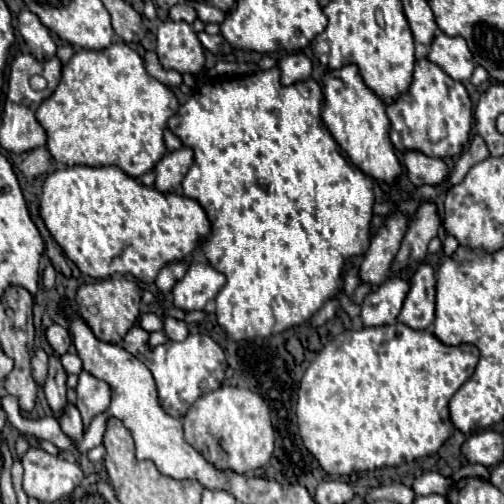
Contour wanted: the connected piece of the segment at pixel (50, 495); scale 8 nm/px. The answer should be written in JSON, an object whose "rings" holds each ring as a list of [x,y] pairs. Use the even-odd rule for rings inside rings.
{"rings":[[[31,446],[21,458],[23,464],[23,490],[39,502],[55,502],[73,492],[81,484],[83,472],[59,456],[47,454],[39,446]]]}

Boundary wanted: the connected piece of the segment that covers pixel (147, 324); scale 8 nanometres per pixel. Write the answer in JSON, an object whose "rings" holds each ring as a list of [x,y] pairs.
{"rings":[[[149,312],[149,314],[143,314],[141,320],[139,320],[141,328],[145,328],[147,332],[155,332],[155,330],[163,330],[163,318]]]}

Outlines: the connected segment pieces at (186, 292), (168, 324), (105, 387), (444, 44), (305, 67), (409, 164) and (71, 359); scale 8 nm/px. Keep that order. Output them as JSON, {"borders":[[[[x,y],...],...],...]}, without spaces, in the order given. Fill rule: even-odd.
{"borders":[[[[193,262],[183,280],[173,288],[173,304],[185,312],[203,310],[209,300],[225,286],[225,276],[213,266]]],[[[165,318],[165,332],[171,340],[185,340],[185,336],[189,334],[187,324],[177,318]]],[[[83,370],[79,374],[79,384],[77,384],[77,408],[83,416],[85,426],[89,426],[93,416],[105,412],[109,402],[111,402],[109,384]]],[[[439,32],[433,40],[433,44],[429,46],[429,54],[427,58],[431,62],[435,62],[437,66],[441,66],[441,70],[445,70],[453,80],[469,80],[475,64],[473,64],[473,54],[467,48],[467,42],[459,36],[451,38],[443,32]]],[[[287,54],[279,60],[279,70],[281,70],[281,84],[289,86],[301,80],[307,80],[311,74],[311,60],[303,54]]],[[[405,152],[403,164],[407,168],[407,176],[415,186],[437,186],[449,176],[449,166],[441,158],[431,158],[421,152]]],[[[67,352],[63,356],[59,356],[63,368],[67,374],[79,374],[83,368],[81,368],[81,358],[75,354],[75,352]]]]}

